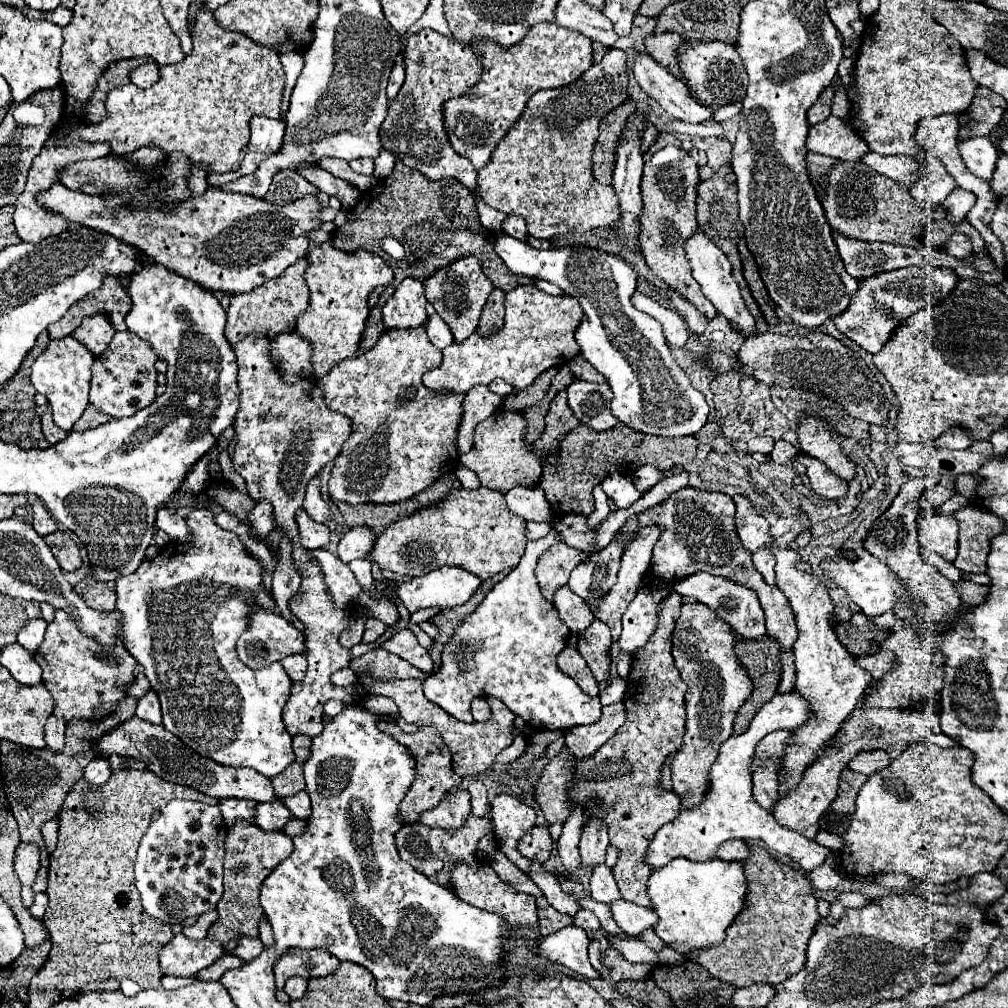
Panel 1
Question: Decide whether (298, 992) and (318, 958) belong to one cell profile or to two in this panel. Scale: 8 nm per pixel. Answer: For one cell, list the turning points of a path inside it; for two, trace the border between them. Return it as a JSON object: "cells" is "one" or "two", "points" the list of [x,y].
{"cells":"two","points":[[284,989],[286,982],[291,977],[299,976],[308,980]]}

